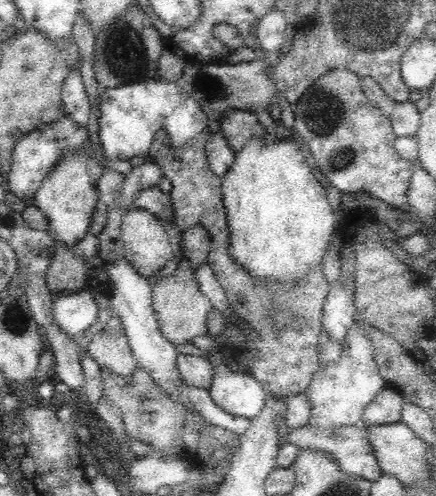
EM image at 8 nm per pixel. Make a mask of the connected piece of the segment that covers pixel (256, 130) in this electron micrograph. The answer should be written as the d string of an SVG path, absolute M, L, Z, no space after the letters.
M229 110L221 118L220 123L220 132L235 152L239 152L253 136L266 134L256 114L251 111Z

